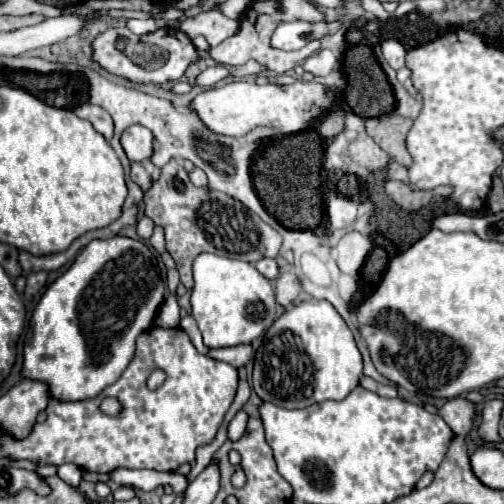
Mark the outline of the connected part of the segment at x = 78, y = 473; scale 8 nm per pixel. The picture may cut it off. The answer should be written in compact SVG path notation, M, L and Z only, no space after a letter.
M60 466L58 468L58 476L72 488L76 488L80 492L80 480L82 480L82 470L76 466L76 468L70 468L70 466Z

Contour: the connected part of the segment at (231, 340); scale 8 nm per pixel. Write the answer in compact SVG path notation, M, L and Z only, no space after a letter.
M200 254L194 260L194 288L190 297L191 315L198 322L198 328L204 336L204 344L208 348L226 348L238 344L250 344L262 332L266 332L276 318L276 300L270 280L260 276L260 272L250 262L240 262L216 254Z

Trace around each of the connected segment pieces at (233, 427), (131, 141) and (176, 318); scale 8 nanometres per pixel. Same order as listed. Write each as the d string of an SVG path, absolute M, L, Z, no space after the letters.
M240 410L240 412L234 416L234 420L230 422L230 426L228 426L228 438L230 438L230 440L240 440L240 436L242 436L244 430L246 430L246 424L248 424L248 414L246 414L244 410Z
M130 126L122 134L122 148L130 162L142 162L152 156L152 132L144 126Z
M168 294L164 298L164 302L162 302L162 306L158 308L156 326L160 326L160 328L176 328L178 322L180 322L180 308L178 308L176 296Z

